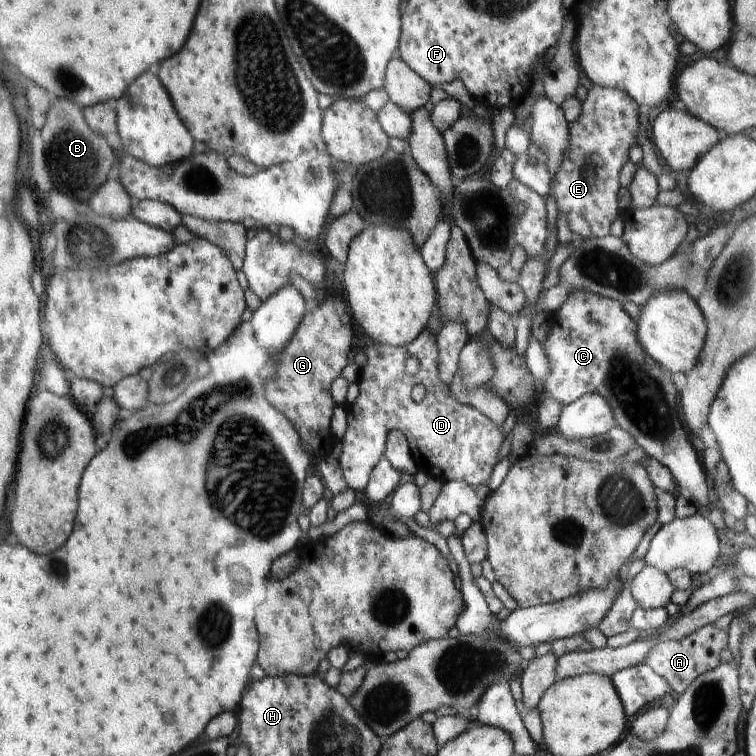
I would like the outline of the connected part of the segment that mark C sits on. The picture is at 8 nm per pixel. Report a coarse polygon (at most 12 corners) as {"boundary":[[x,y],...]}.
{"boundary":[[572,289],[548,316],[562,406],[601,396],[698,508],[709,474],[670,373],[622,303]]}

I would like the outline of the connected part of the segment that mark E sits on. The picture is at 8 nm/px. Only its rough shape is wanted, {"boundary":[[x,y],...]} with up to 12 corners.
{"boundary":[[594,85],[570,125],[557,208],[577,240],[610,235],[638,104]]}

